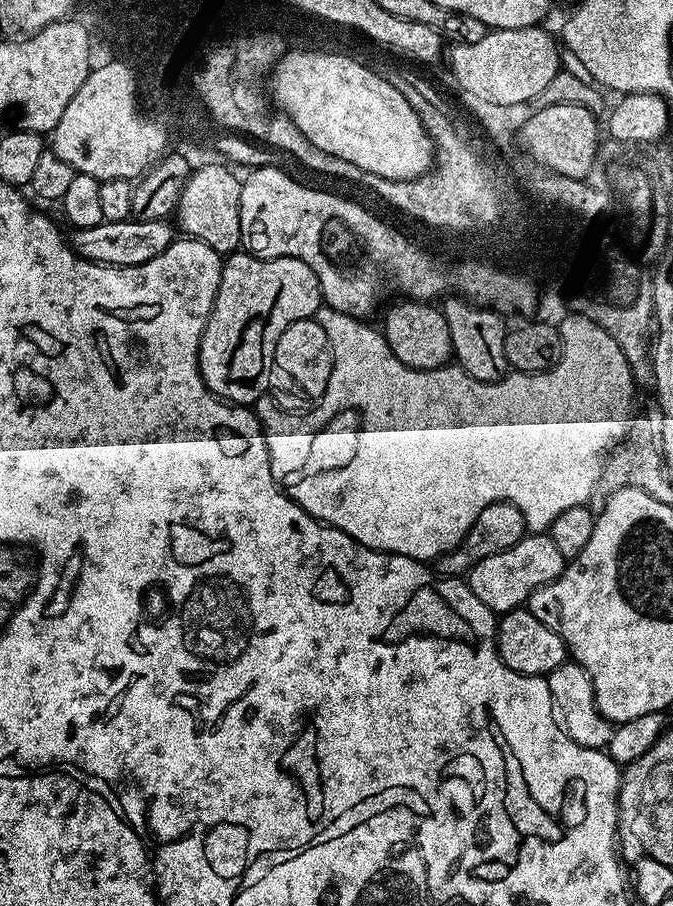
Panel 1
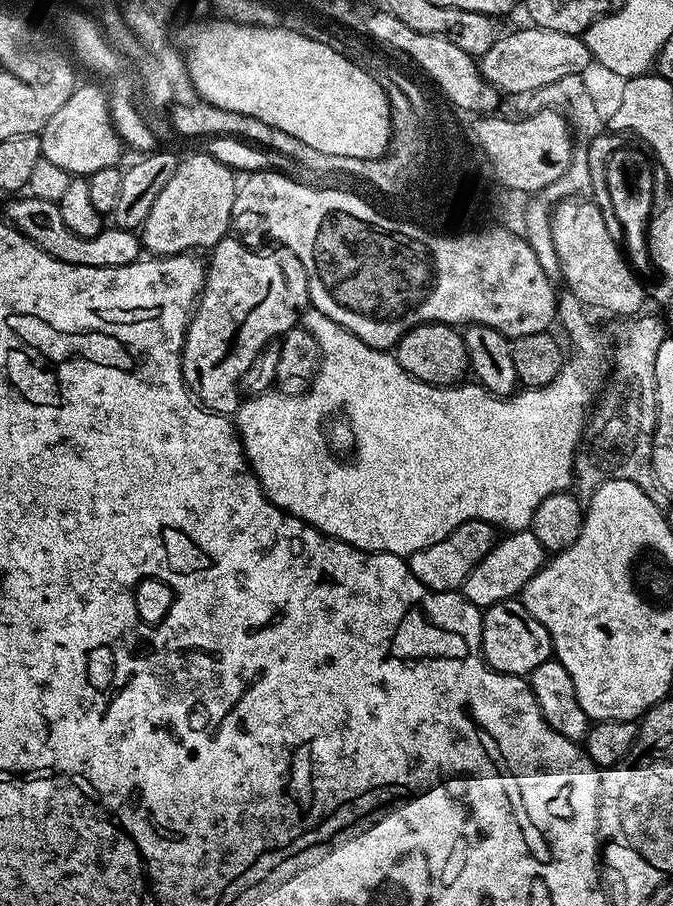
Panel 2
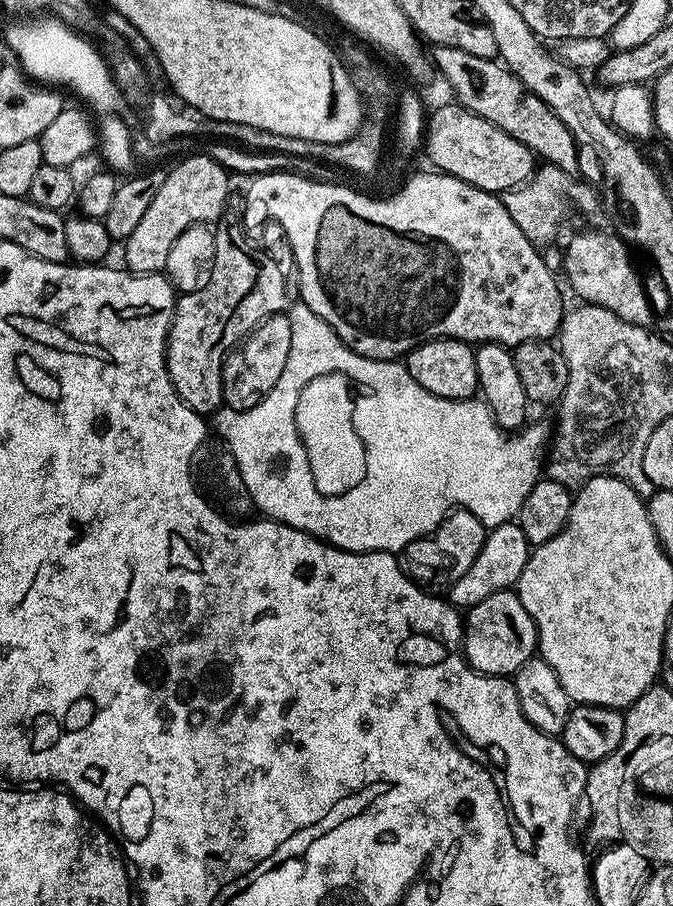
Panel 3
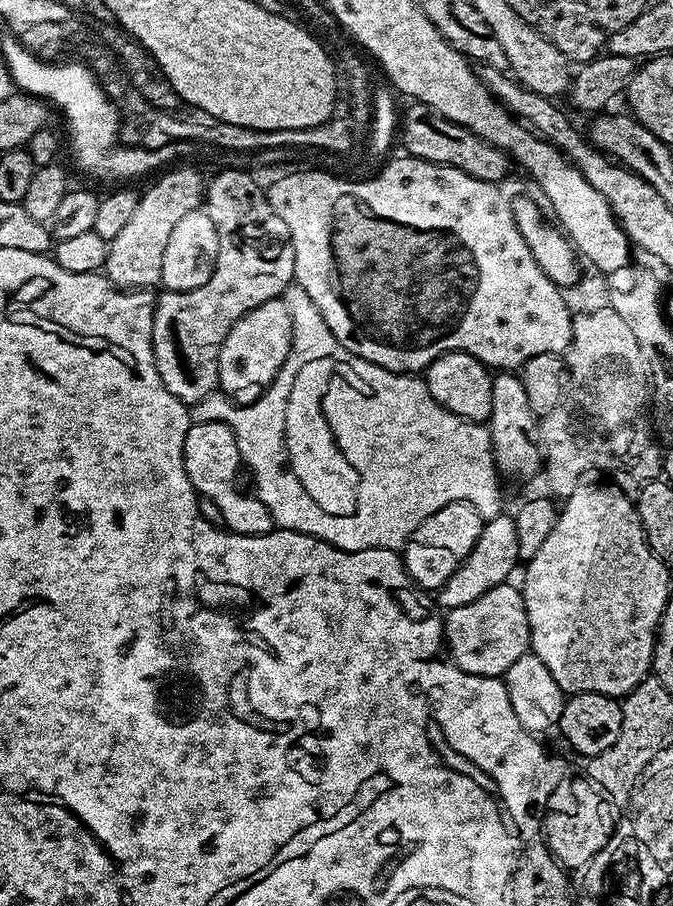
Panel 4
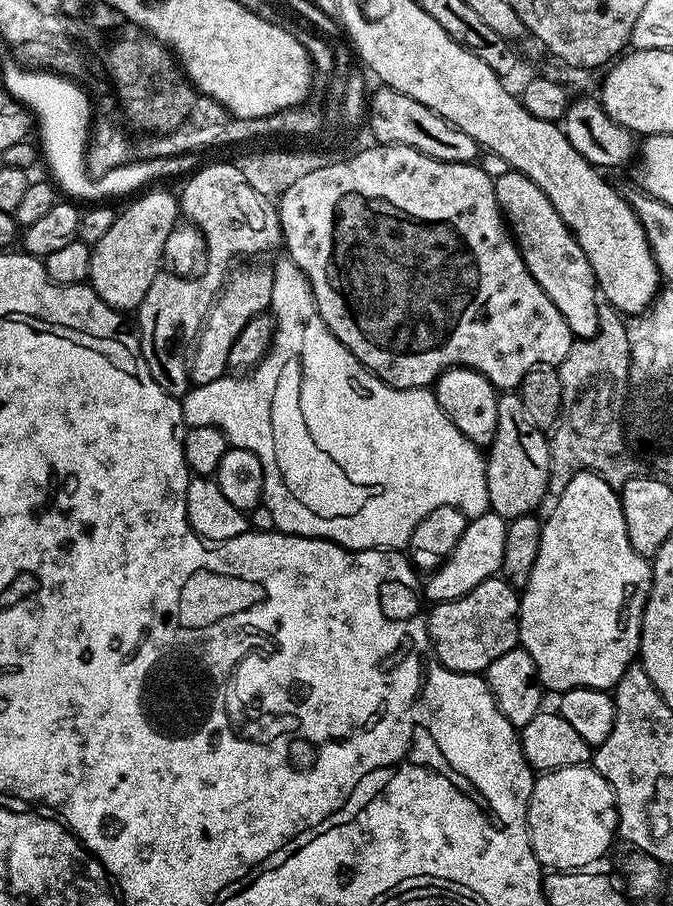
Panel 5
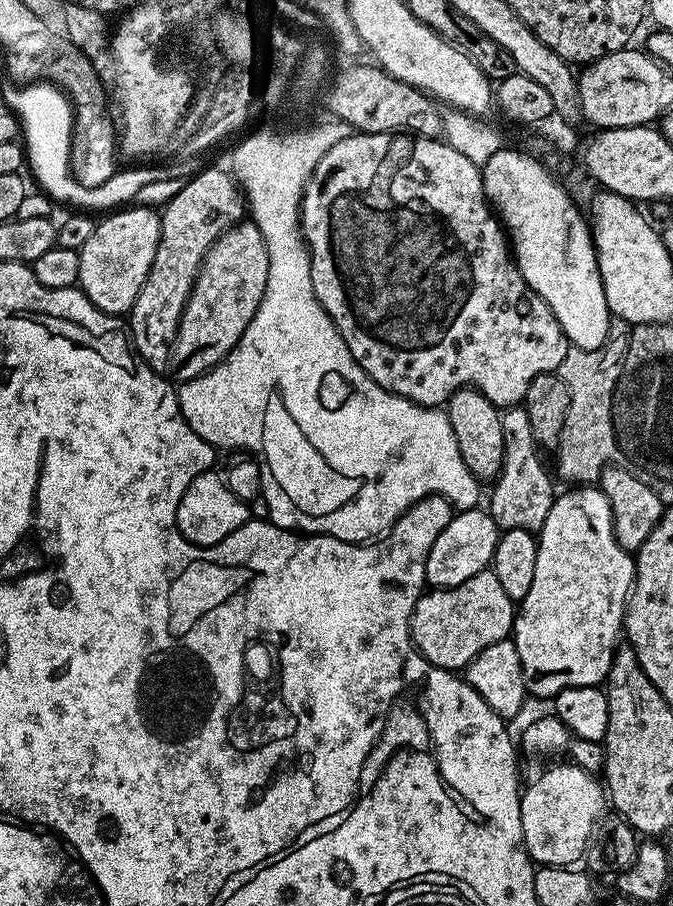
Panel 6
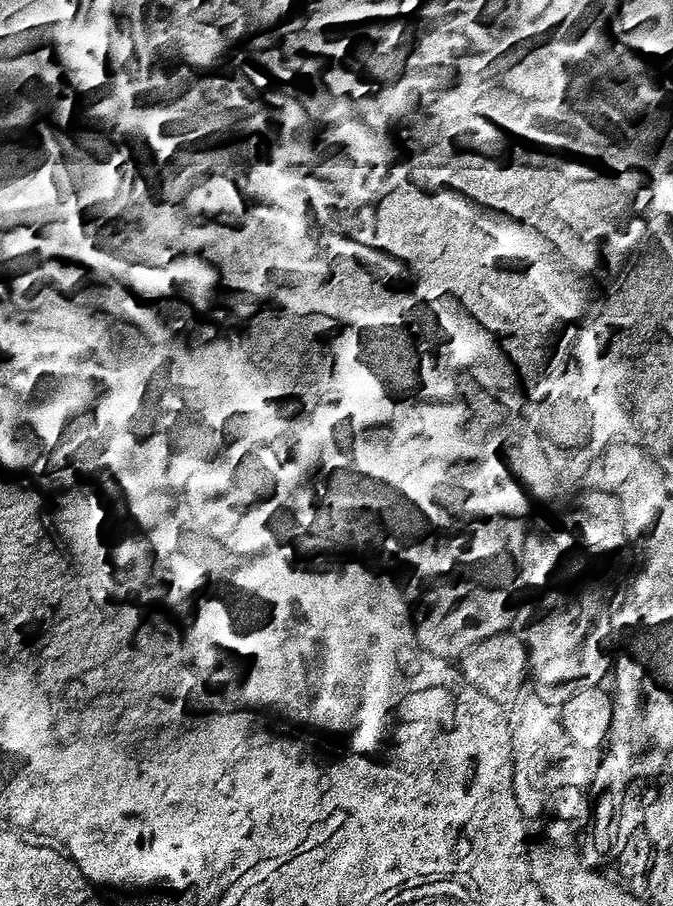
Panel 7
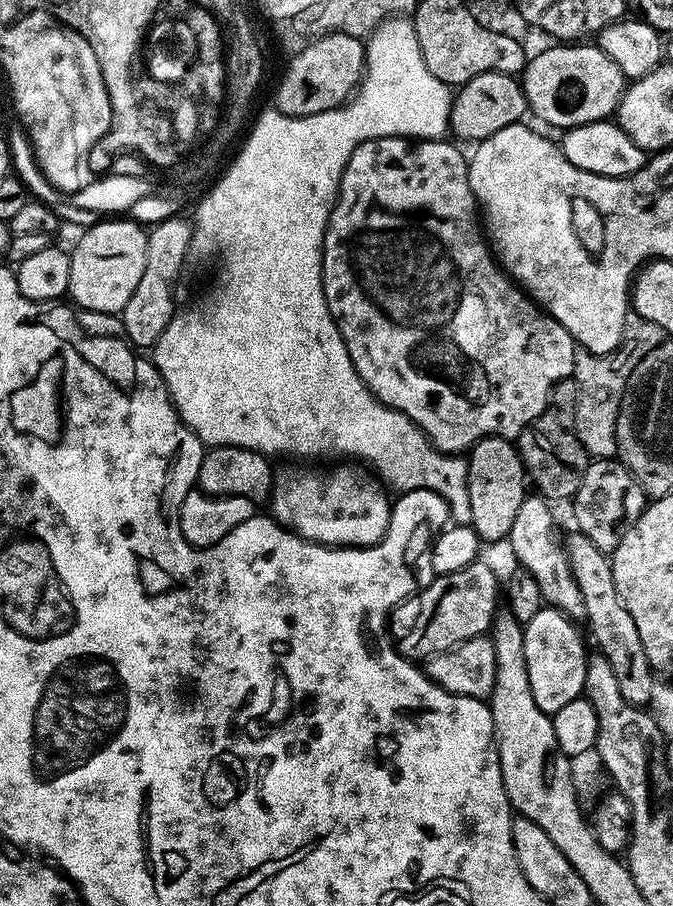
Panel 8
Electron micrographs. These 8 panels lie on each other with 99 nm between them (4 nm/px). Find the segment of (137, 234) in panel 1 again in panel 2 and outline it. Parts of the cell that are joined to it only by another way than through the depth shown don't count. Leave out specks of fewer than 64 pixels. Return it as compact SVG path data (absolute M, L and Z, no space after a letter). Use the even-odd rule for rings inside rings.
M27 194L17 195L2 212L3 219L13 224L30 242L37 244L46 254L58 258L62 262L70 262L74 266L94 266L95 268L117 268L133 264L141 259L142 245L139 235L131 228L105 226L94 238L82 238L82 234L74 234L70 226L66 226L62 218L59 204L42 202L42 198L34 198Z

